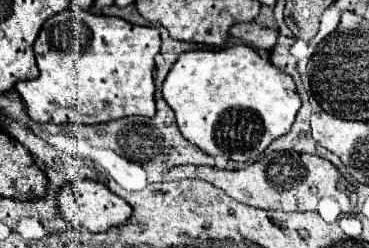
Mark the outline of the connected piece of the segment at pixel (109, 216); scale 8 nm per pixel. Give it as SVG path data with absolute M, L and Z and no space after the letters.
M79 180L73 182L59 192L59 210L61 218L69 220L75 226L85 226L89 232L107 232L113 226L127 224L131 220L133 208L121 196L113 194L105 184L95 180Z

